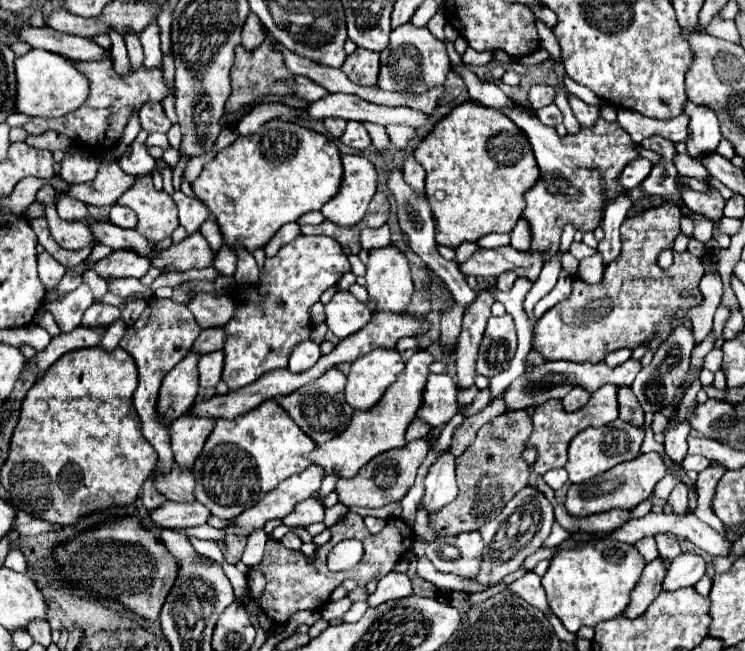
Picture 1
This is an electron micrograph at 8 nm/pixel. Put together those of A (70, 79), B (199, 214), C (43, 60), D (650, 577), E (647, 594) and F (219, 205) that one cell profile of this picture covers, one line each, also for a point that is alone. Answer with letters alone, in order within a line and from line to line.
A C
B
D E
F

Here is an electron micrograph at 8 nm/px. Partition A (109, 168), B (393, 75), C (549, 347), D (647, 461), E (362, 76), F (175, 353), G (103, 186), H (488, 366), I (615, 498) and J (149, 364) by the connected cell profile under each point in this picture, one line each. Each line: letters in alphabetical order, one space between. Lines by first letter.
A G
B
C
D I
E
F J
H

